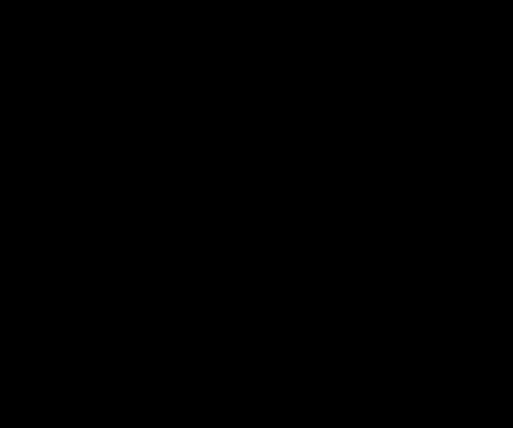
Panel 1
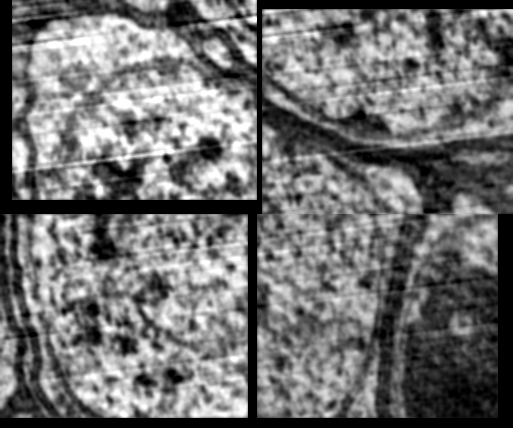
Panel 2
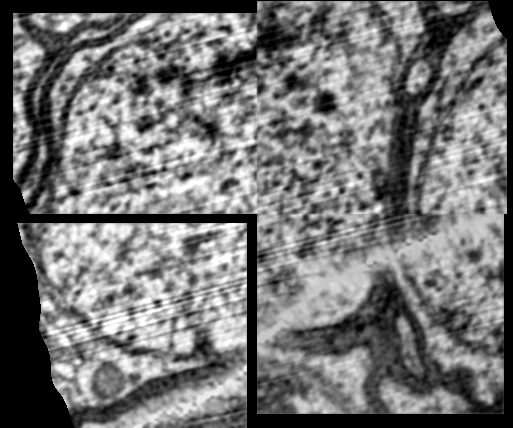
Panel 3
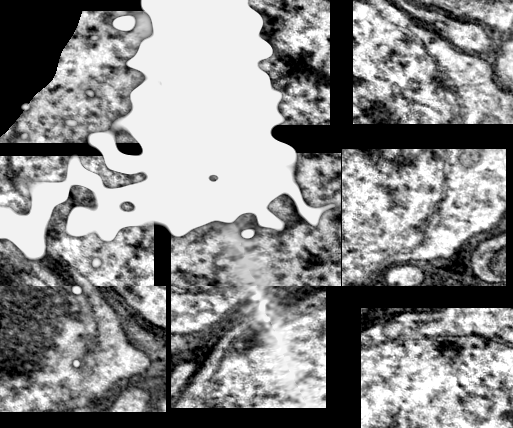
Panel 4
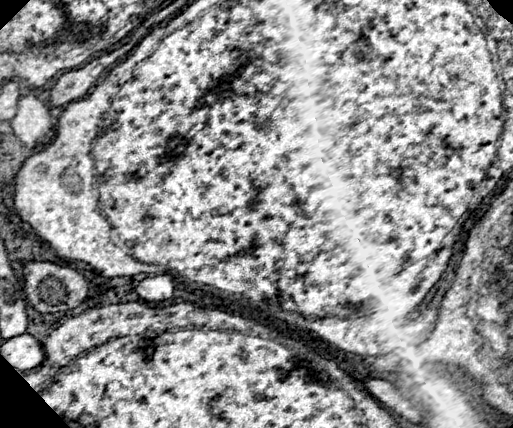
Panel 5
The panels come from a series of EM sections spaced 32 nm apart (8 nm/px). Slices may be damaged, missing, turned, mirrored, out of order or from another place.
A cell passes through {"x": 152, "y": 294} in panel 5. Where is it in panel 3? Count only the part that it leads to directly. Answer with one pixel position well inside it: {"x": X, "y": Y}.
{"x": 418, "y": 76}

